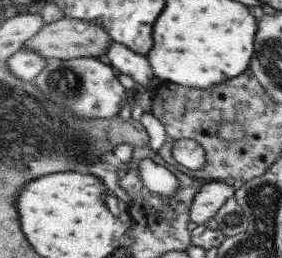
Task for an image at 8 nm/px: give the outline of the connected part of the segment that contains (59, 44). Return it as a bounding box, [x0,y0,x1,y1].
[24,17,115,60]

